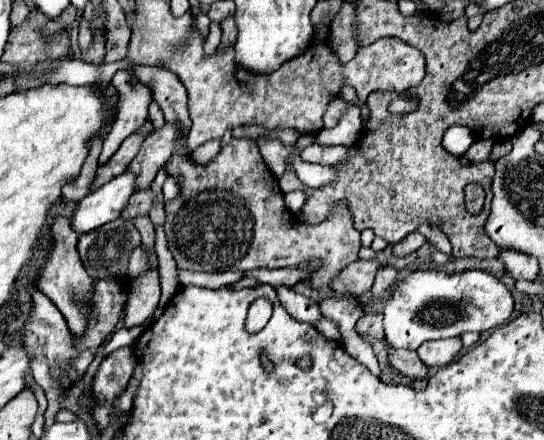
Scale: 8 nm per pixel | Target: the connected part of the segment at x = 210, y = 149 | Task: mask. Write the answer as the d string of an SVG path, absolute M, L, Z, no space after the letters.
M214 139L214 141L206 141L204 145L198 145L194 151L192 151L192 159L194 163L198 165L204 165L206 161L214 159L220 151L220 139Z

